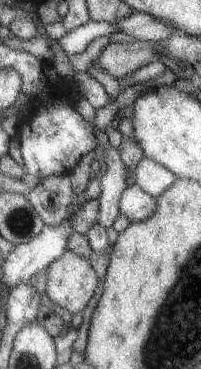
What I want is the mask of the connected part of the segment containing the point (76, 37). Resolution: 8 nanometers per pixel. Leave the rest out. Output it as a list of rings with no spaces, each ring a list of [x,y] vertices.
[[[89,20],[85,24],[68,32],[59,42],[64,52],[69,56],[73,56],[73,54],[83,52],[87,45],[95,38],[107,36],[116,31],[117,26],[115,26],[115,23]]]

